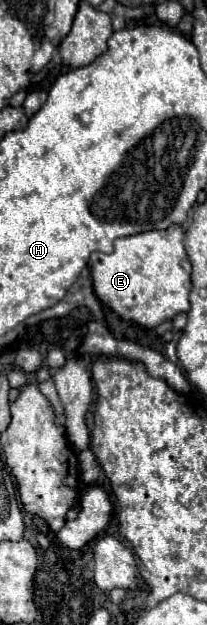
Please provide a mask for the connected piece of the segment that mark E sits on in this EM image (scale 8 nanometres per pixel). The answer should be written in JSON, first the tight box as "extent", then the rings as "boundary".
{"extent":[89,225,191,327],"boundary":[[[171,225],[167,231],[145,231],[121,237],[115,239],[113,247],[113,253],[93,253],[89,259],[95,295],[107,307],[143,327],[157,327],[177,313],[189,311],[191,263],[183,247],[183,231],[179,225]]]}

